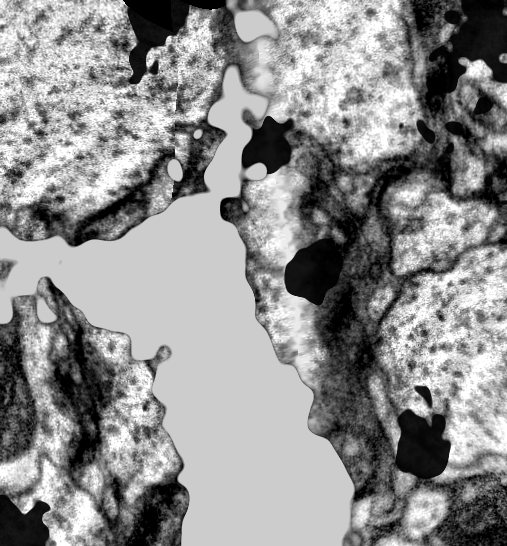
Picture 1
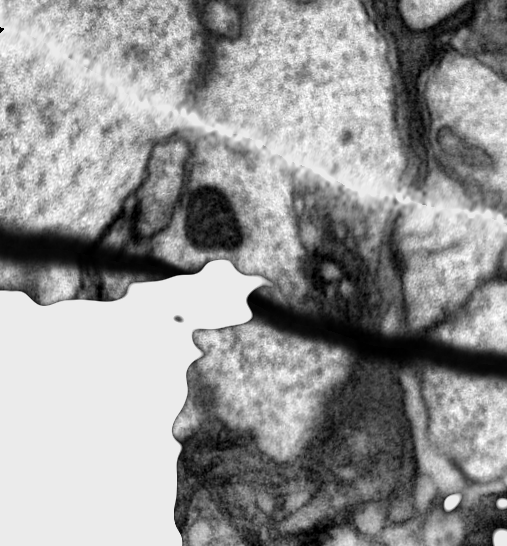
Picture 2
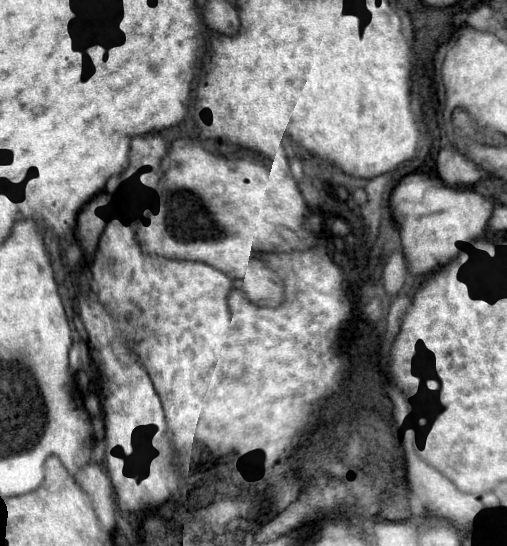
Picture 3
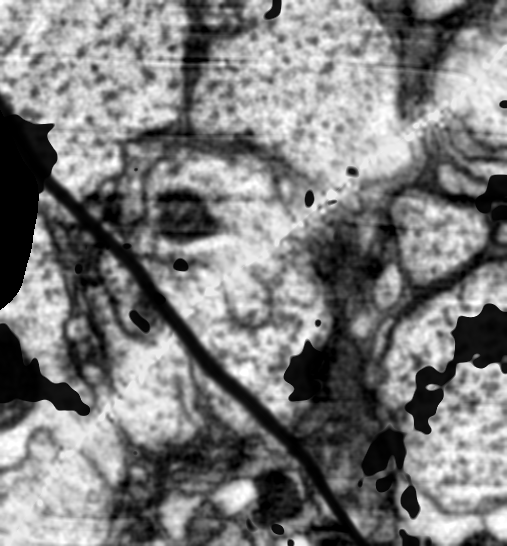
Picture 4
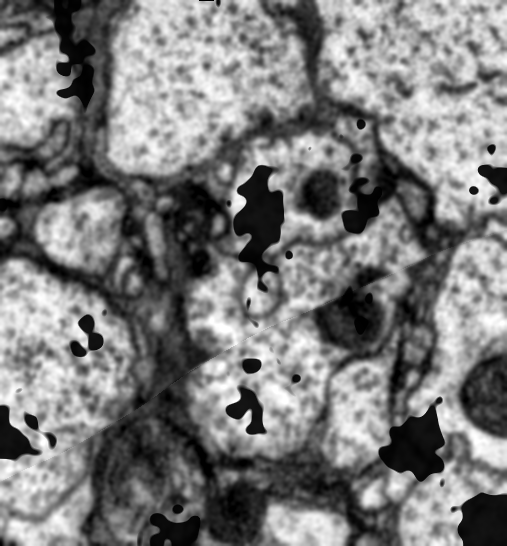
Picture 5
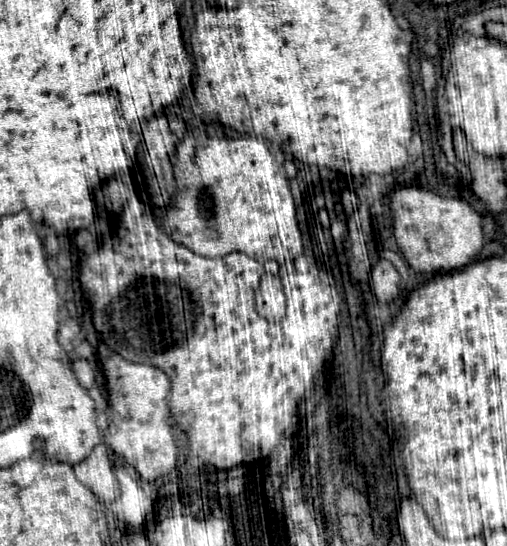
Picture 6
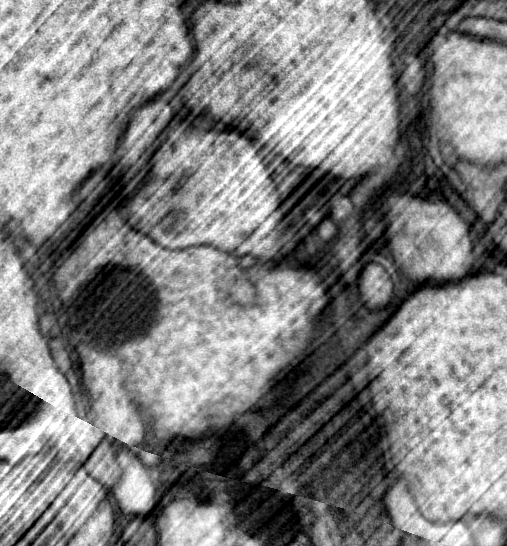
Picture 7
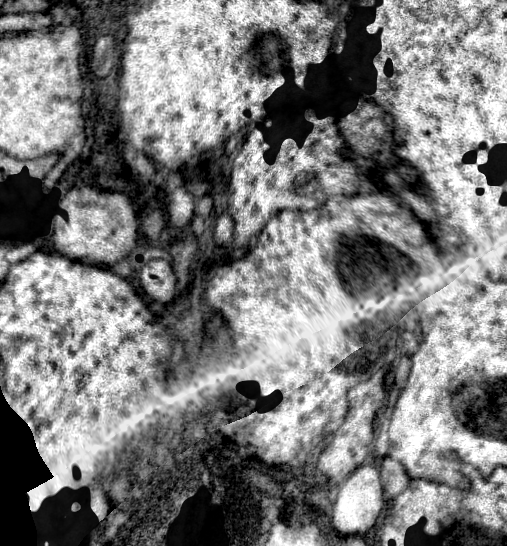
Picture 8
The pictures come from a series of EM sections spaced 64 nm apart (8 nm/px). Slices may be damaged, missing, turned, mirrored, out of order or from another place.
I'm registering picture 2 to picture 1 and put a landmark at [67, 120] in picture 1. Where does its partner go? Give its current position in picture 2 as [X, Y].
[73, 112]

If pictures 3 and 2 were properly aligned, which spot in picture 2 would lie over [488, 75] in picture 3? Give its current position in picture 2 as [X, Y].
[469, 99]

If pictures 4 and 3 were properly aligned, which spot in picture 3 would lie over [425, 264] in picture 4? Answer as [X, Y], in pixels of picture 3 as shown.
[425, 249]

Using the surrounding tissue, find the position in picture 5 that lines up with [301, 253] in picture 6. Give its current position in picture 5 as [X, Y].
[220, 253]

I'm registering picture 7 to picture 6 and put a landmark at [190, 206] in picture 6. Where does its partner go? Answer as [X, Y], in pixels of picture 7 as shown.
[157, 195]

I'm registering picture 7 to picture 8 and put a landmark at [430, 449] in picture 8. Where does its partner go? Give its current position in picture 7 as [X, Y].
[65, 439]

